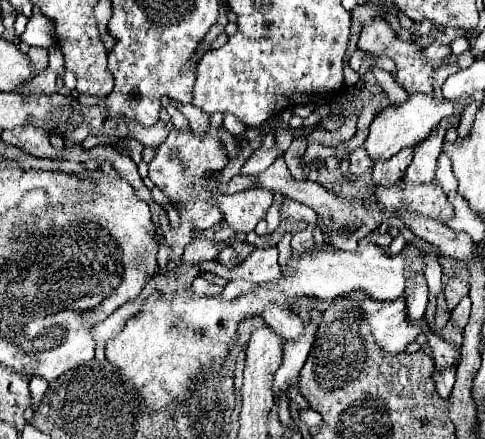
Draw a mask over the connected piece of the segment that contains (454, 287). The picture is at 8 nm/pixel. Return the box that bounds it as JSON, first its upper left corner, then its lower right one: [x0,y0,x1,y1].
[445,276,469,310]

